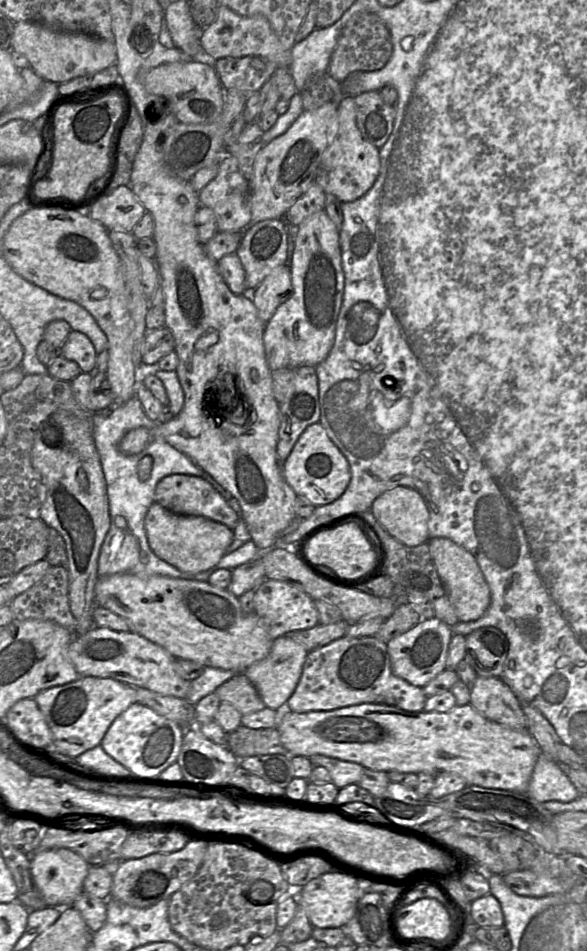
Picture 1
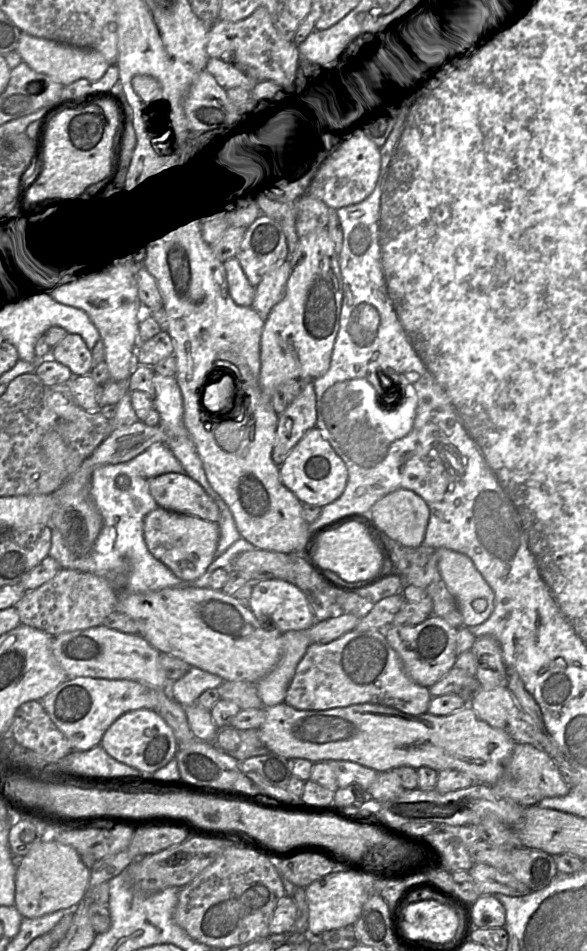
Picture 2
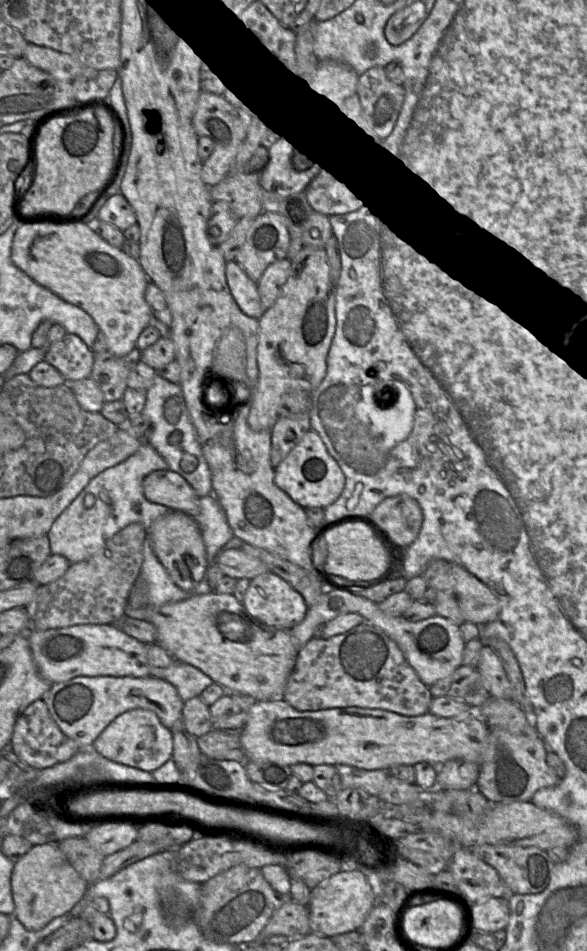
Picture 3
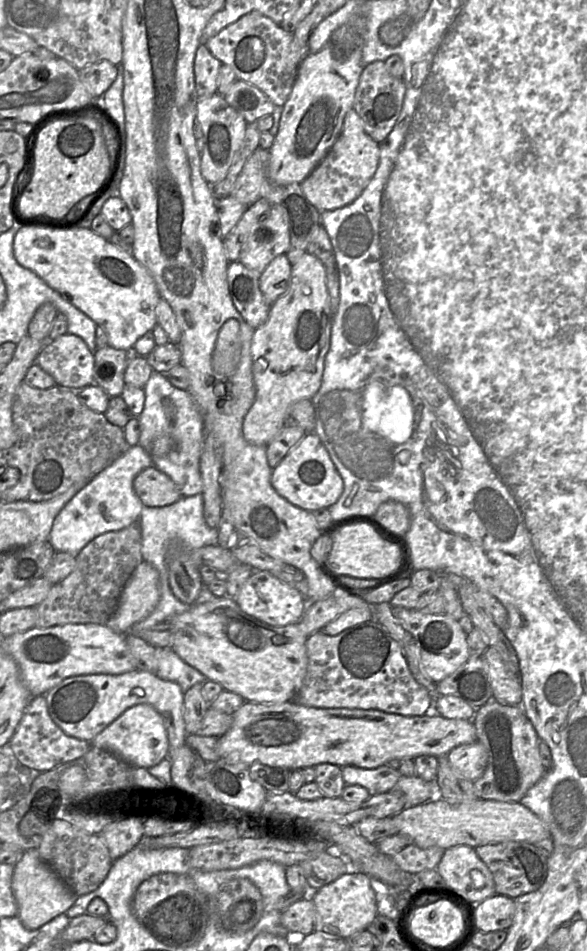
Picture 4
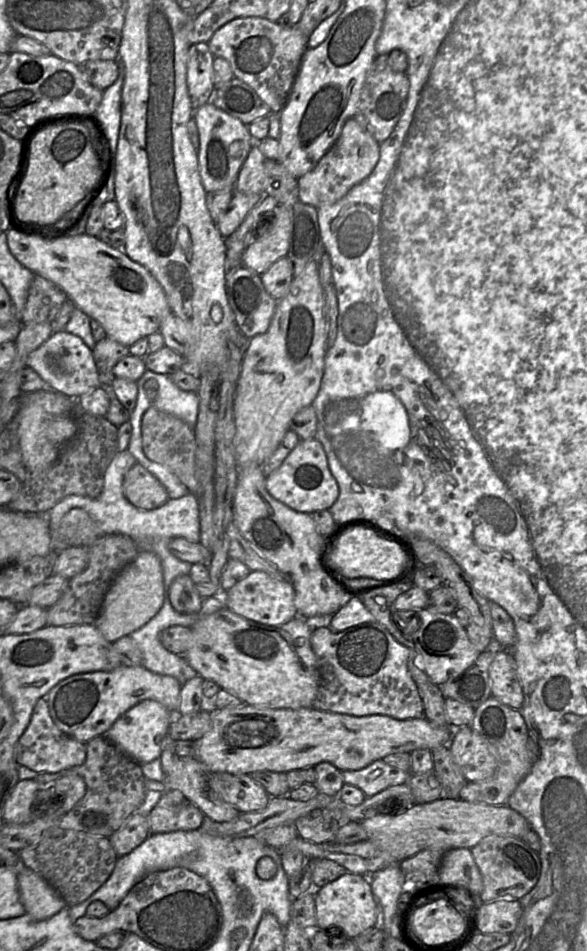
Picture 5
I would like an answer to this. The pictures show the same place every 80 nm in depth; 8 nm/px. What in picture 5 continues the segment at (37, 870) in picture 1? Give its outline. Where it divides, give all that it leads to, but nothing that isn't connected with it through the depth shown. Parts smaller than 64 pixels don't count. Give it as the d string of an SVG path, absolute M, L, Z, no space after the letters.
M29 868L17 874L18 890L26 914L36 921L54 916L66 908L65 900L40 875Z

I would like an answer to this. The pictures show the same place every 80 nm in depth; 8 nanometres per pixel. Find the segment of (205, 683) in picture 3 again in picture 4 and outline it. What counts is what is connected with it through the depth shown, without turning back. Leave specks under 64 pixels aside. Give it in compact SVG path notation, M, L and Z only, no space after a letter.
M156 647L158 668L156 676L177 683L185 693L193 685L204 683L207 679L197 669L184 662L171 648Z

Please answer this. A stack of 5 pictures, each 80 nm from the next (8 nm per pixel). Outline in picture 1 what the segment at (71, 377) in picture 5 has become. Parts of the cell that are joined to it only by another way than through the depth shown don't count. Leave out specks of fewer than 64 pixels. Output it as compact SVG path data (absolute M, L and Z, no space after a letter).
M71 330L58 350L62 357L76 362L82 372L91 372L95 367L97 353L91 340L83 333Z

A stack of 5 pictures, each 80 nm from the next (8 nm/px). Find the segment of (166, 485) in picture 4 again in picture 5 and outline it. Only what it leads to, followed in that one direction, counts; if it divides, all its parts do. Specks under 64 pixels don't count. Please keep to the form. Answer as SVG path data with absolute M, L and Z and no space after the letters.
M138 463L126 473L123 493L132 505L142 510L156 509L169 500L165 487Z

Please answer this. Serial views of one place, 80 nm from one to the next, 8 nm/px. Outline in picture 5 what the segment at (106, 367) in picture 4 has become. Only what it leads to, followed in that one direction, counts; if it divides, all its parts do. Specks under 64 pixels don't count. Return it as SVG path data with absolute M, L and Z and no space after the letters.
M106 337L97 342L92 351L100 387L109 389L113 380L116 378L113 372L114 366L123 357L129 355L129 347Z

